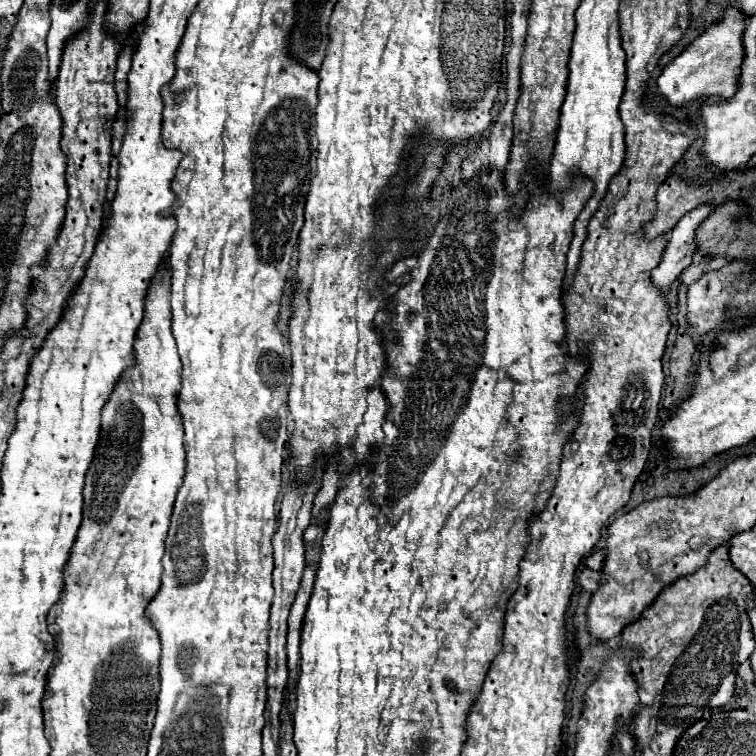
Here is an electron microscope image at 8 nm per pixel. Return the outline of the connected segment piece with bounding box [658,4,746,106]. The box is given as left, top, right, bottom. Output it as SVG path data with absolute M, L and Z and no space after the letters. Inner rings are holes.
M728 6L722 18L710 24L690 46L670 62L658 78L658 92L670 106L682 106L698 96L724 96L730 98L738 90L740 66L744 60L742 34L746 30L746 14L736 6Z

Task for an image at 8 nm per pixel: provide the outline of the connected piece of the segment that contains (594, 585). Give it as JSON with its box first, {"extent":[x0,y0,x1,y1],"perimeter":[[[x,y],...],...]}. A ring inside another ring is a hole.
{"extent":[580,568,602,592],"perimeter":[[[584,568],[584,570],[580,572],[580,584],[582,584],[582,588],[584,588],[584,590],[596,592],[596,590],[598,590],[598,586],[600,586],[600,582],[602,582],[602,576],[600,576],[600,572],[598,572],[598,570]]]}

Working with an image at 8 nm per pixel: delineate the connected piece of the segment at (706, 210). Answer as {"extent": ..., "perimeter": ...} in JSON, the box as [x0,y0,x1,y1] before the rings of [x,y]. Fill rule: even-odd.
{"extent":[652,204,714,290],"perimeter":[[[702,204],[680,218],[680,222],[668,234],[668,246],[658,268],[652,270],[652,282],[660,290],[668,290],[680,272],[690,266],[692,254],[696,252],[696,230],[714,210],[712,204]]]}

